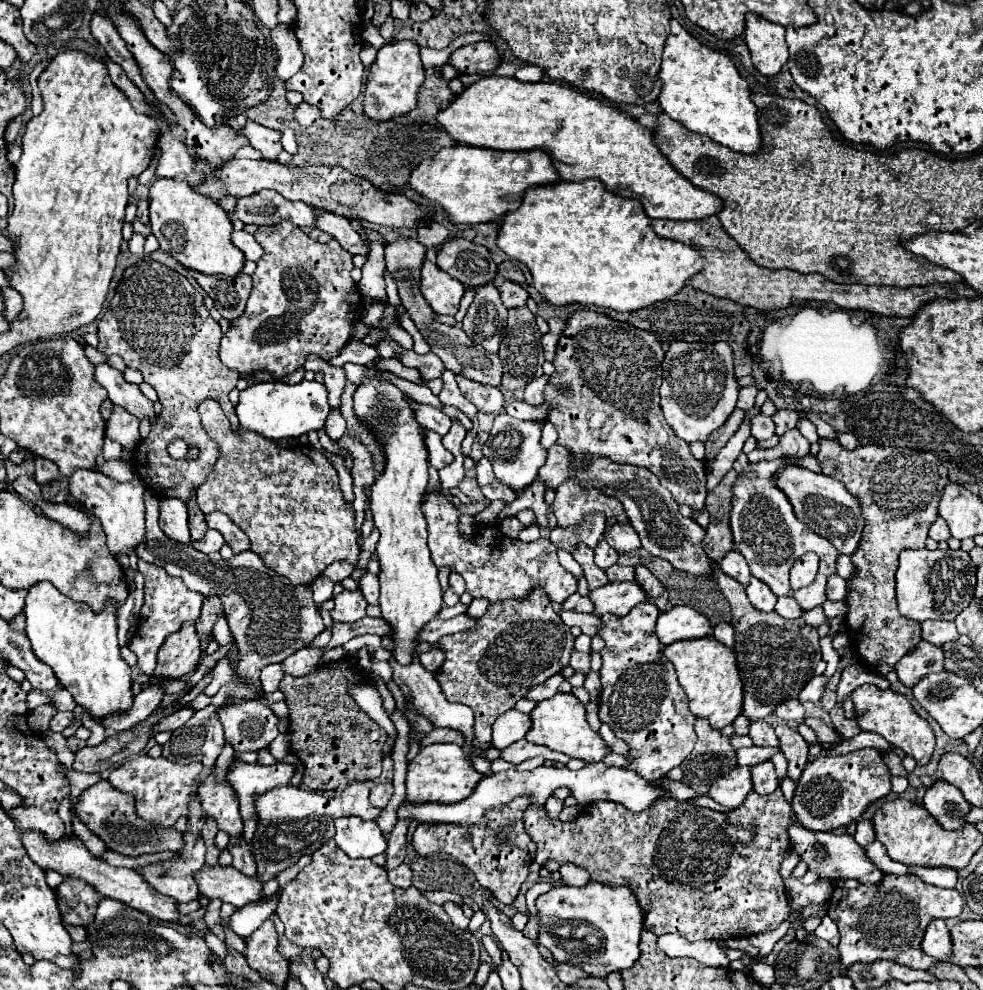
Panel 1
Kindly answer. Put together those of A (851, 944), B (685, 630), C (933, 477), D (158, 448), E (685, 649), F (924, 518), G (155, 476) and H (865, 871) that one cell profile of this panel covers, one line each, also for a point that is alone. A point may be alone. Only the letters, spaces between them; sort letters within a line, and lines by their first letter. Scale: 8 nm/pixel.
A
B
C F
D G
E
H

